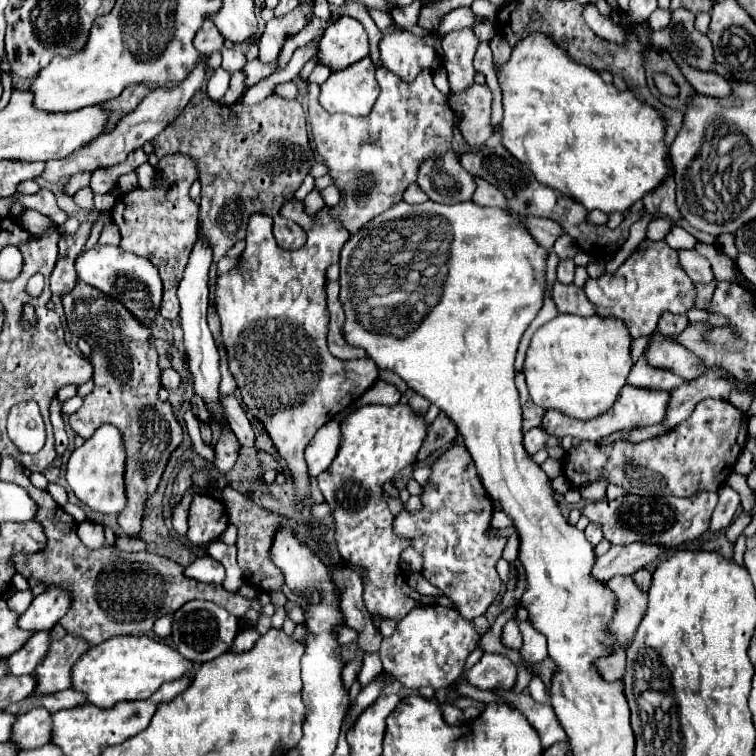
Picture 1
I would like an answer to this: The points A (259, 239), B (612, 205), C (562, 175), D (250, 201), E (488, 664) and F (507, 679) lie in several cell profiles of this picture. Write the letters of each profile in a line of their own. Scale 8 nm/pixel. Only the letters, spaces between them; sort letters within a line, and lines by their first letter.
A
B C
D
E F

